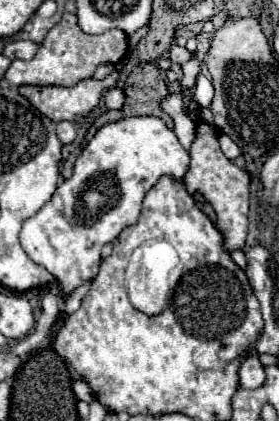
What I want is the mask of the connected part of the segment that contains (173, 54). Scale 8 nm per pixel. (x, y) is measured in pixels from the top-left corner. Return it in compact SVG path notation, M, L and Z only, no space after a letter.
M176 43L170 47L170 59L172 59L174 63L180 63L180 65L182 65L182 63L186 63L190 57L192 57L192 53L190 53L186 47L180 47L180 45L176 45Z

